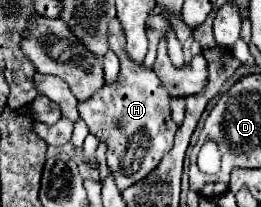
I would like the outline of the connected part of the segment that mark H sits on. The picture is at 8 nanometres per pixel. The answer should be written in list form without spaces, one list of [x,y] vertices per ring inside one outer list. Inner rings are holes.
[[[118,18],[110,22],[108,46],[120,58],[118,82],[106,84],[90,100],[78,104],[78,110],[90,132],[108,144],[108,168],[114,172],[118,188],[126,190],[158,168],[158,164],[174,144],[178,126],[170,116],[170,96],[158,76],[154,76],[154,72],[146,70],[142,64],[134,64],[132,60],[128,60],[126,36]]]

